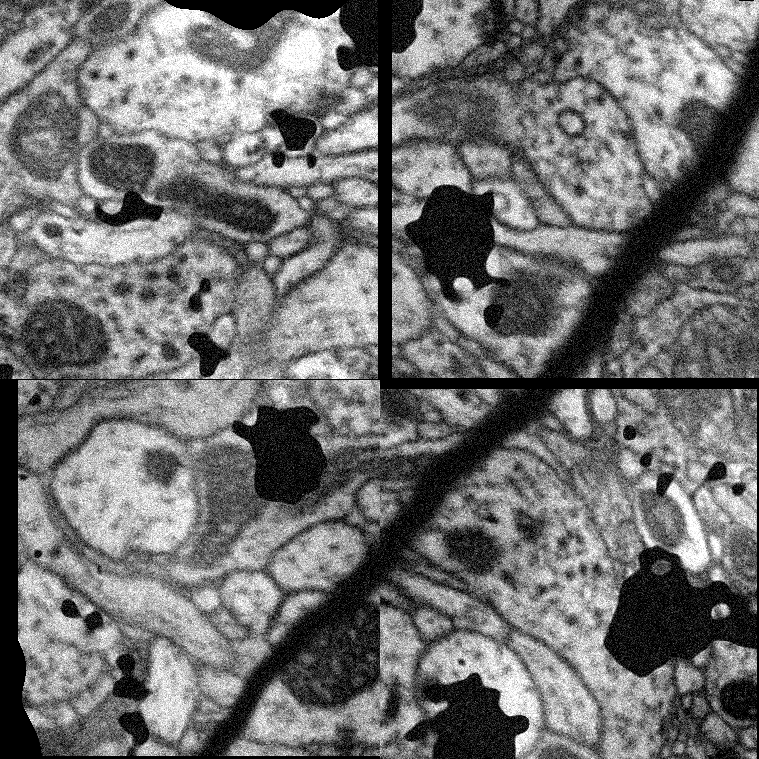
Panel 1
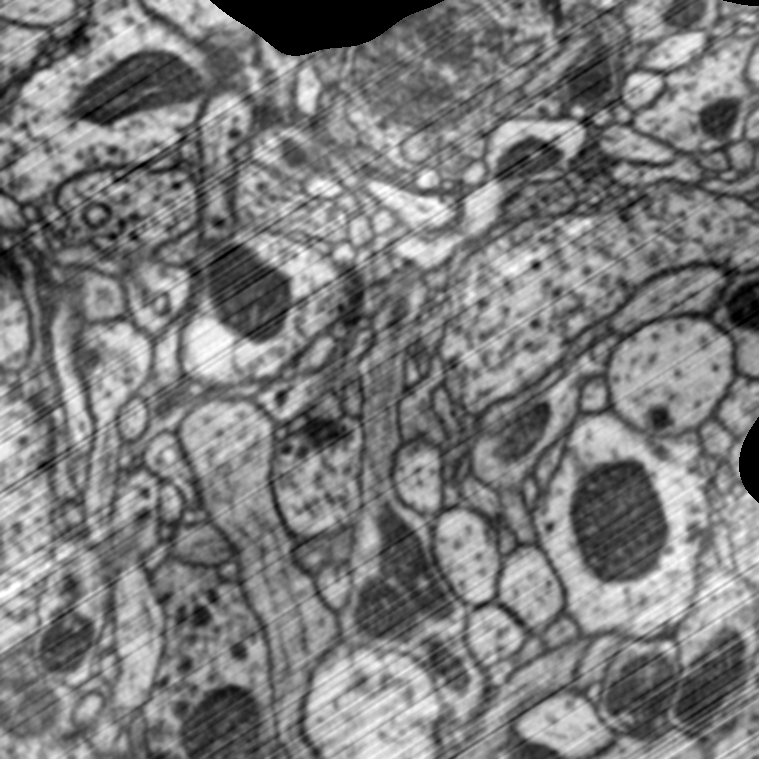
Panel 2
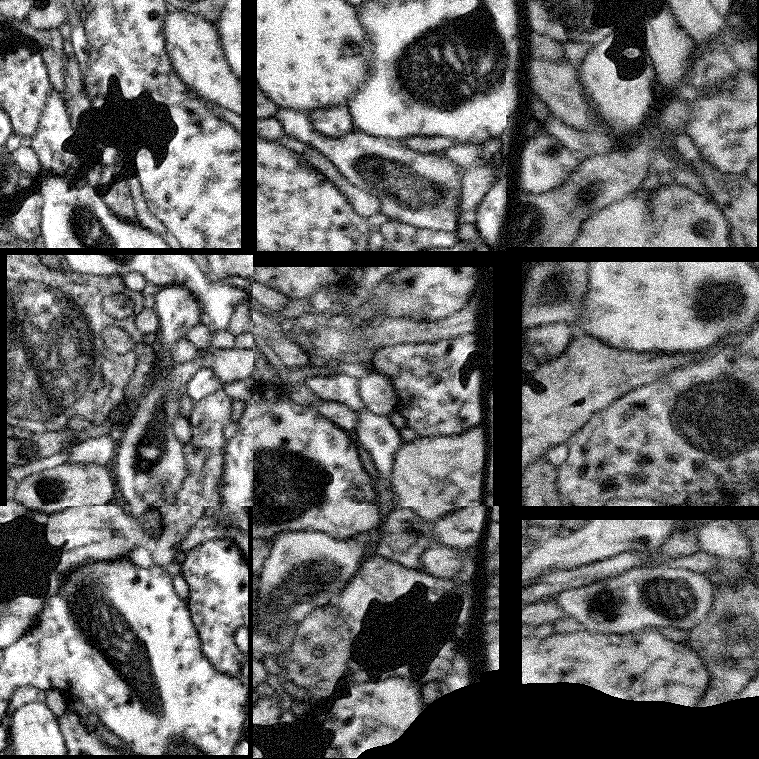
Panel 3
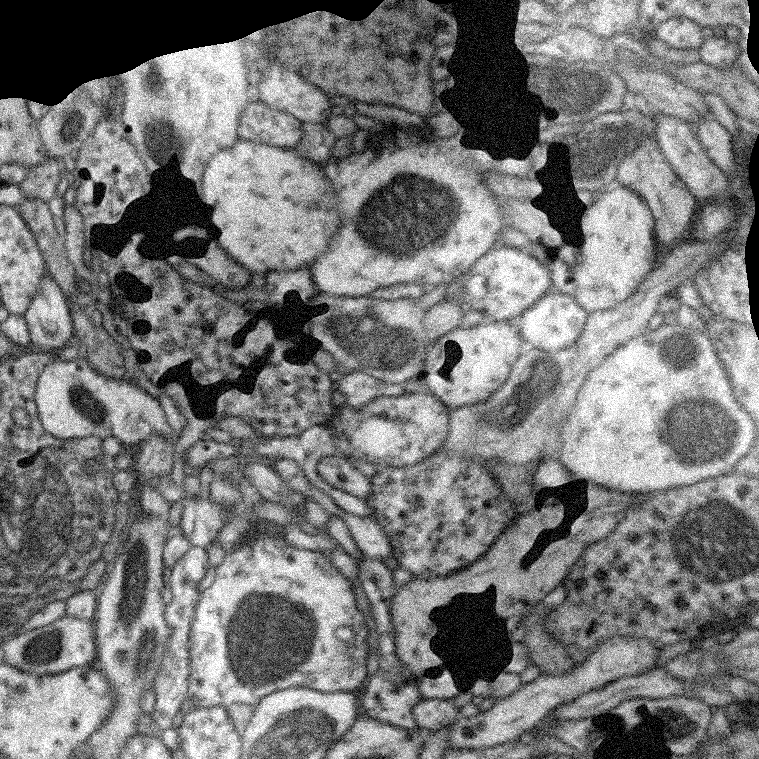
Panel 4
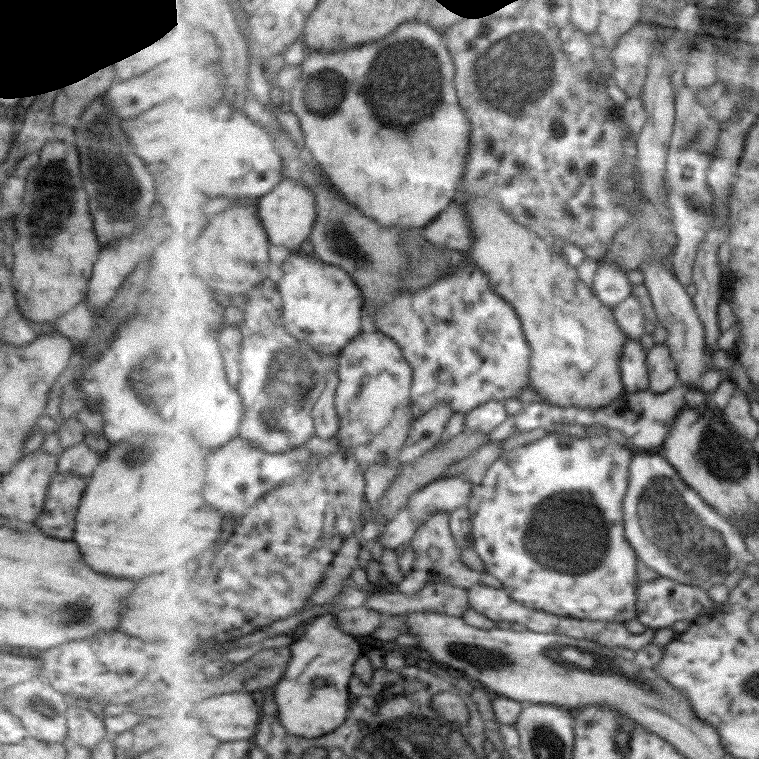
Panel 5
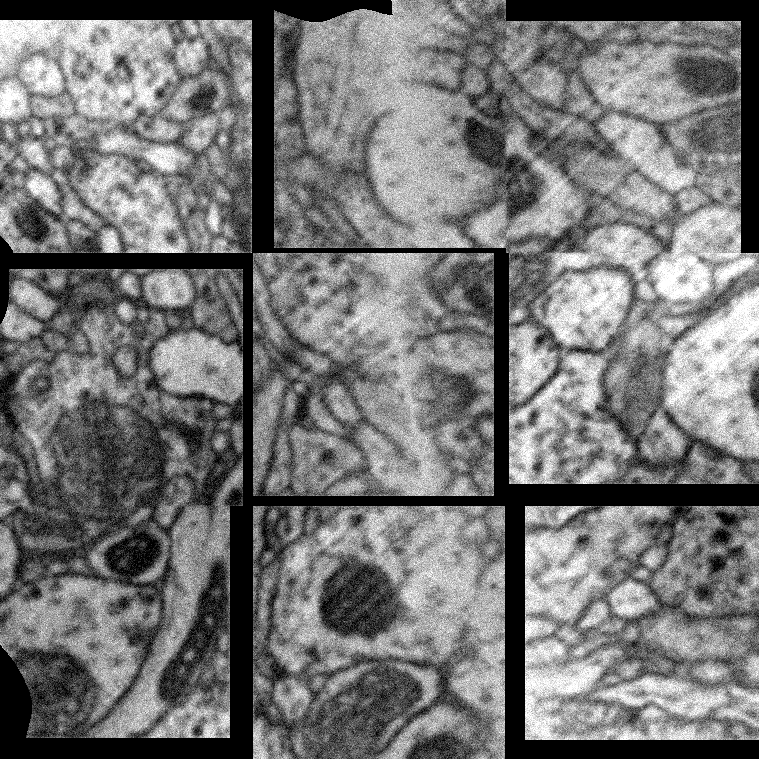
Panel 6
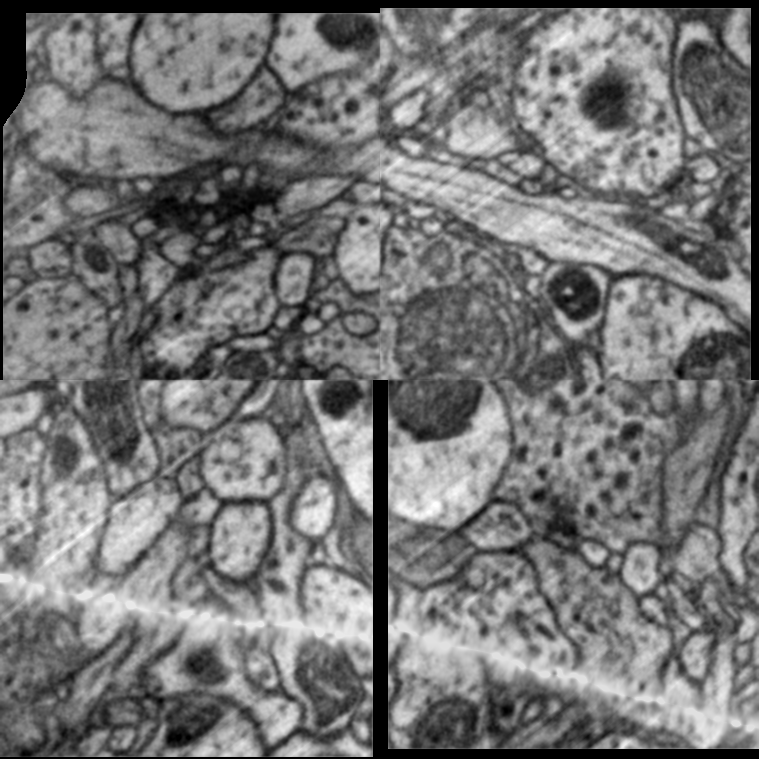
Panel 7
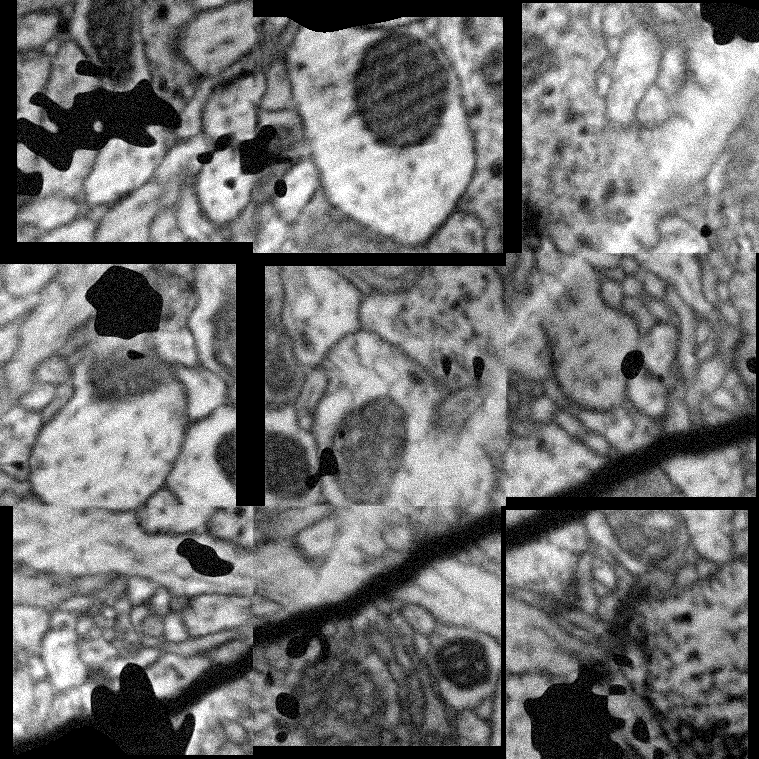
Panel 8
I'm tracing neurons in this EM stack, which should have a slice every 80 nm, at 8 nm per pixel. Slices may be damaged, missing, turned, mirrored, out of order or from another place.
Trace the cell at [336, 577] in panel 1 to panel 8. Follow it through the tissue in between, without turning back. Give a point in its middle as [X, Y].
[321, 308]

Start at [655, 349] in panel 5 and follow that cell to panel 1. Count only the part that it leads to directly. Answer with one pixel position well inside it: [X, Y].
[358, 191]

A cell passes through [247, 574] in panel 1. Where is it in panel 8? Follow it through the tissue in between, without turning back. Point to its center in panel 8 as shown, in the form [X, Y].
[300, 184]

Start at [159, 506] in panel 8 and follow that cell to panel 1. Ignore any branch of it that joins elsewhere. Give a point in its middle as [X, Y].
[571, 707]

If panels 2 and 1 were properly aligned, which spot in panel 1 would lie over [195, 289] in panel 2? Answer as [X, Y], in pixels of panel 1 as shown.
[523, 237]

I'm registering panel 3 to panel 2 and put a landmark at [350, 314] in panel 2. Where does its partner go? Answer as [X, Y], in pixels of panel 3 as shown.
[278, 385]

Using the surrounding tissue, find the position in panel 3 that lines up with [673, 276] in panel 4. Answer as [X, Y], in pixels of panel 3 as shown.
[673, 128]

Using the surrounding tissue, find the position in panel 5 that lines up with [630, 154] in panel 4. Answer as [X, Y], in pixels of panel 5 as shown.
[125, 150]

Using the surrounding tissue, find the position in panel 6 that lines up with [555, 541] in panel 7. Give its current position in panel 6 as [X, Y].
[665, 513]

